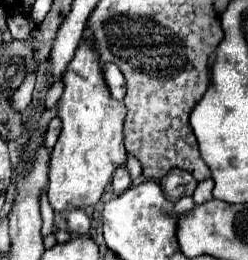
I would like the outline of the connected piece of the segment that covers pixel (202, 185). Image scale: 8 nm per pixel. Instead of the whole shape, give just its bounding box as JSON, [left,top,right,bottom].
[193,178,213,204]

